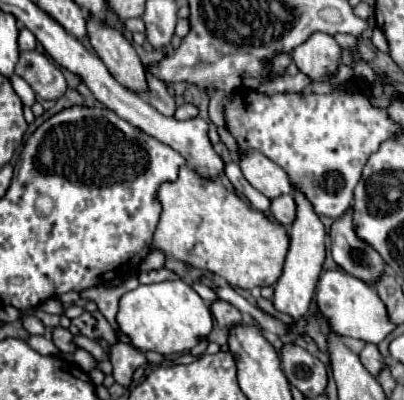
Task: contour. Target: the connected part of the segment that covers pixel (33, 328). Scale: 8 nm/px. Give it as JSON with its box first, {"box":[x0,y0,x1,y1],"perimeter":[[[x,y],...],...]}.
{"box":[23,311,45,335],"perimeter":[[[25,311],[25,315],[23,315],[23,327],[25,327],[31,335],[43,335],[43,333],[45,333],[43,321],[39,321],[35,315],[31,315],[31,313],[27,313],[27,311]]]}

